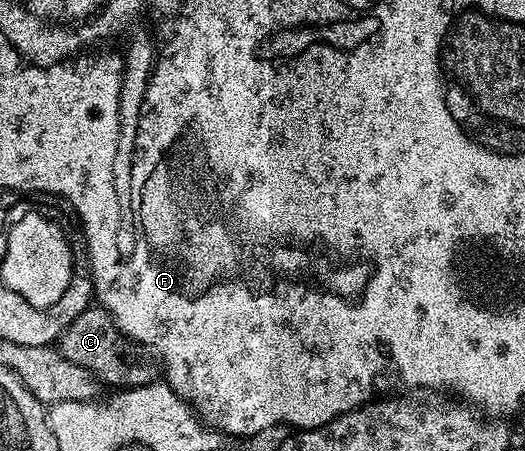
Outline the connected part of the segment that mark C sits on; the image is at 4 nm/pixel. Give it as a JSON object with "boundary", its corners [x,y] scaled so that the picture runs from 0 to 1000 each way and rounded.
{"boundary":[[[175,676],[158,687],[122,729],[109,754],[109,774],[124,800],[170,818],[190,851],[211,856],[211,863],[274,858],[297,847],[307,831],[307,814],[297,789],[272,763],[257,758],[219,718],[219,705],[192,678]]]}

